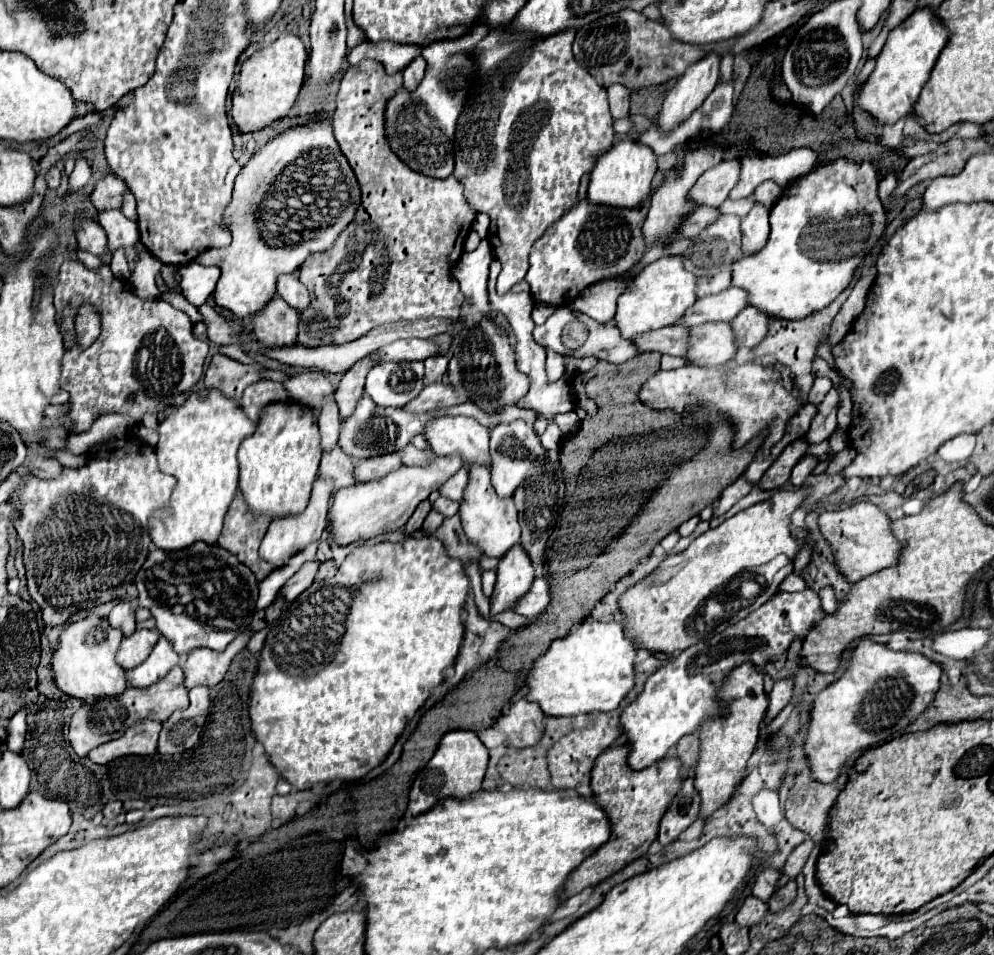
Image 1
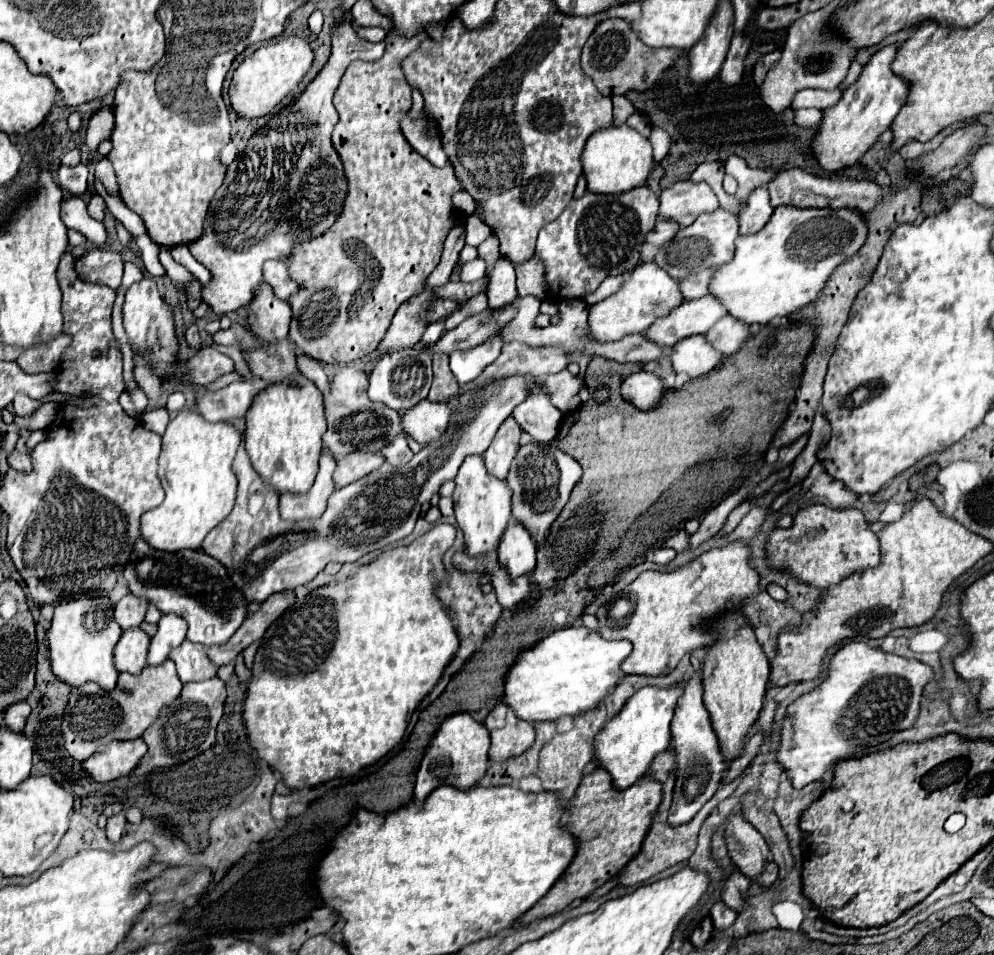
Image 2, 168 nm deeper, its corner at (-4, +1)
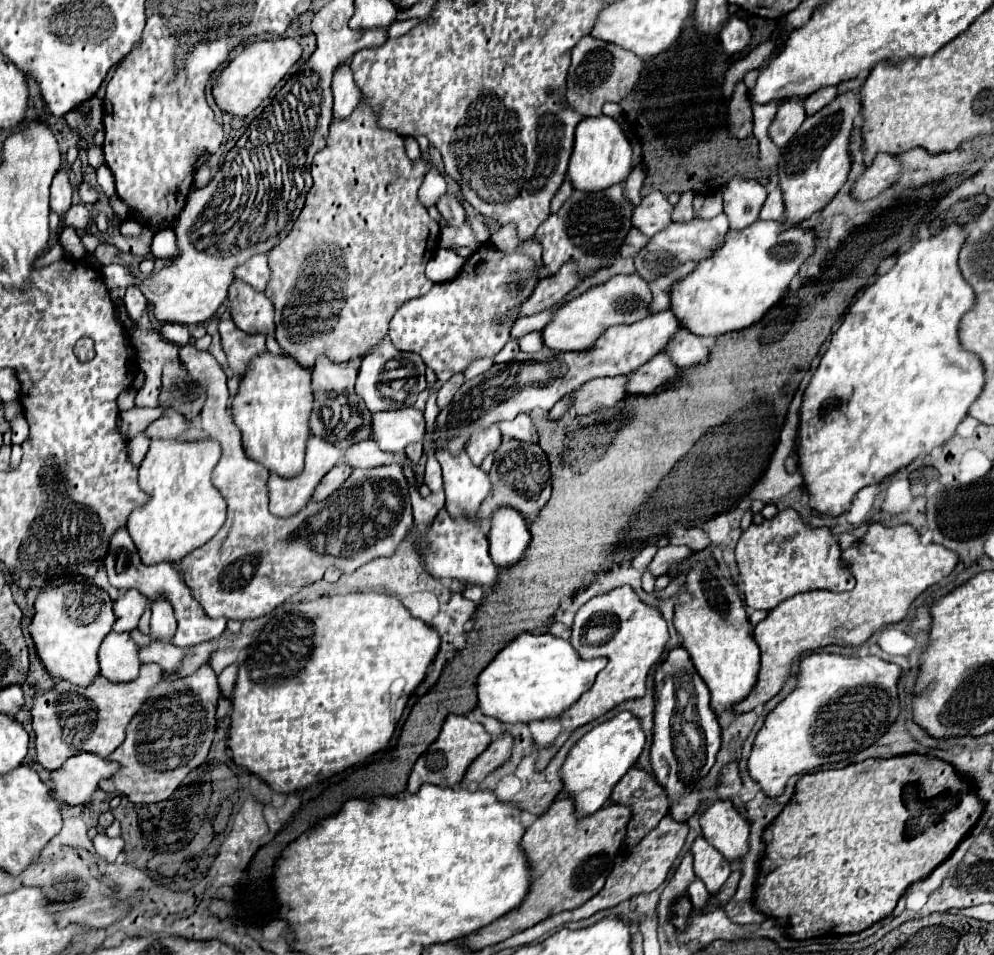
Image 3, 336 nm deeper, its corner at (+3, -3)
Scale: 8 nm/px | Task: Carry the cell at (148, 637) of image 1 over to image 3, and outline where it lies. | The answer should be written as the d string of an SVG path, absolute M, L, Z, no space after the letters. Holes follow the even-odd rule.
M111 631L99 649L101 675L117 683L133 681L139 675L139 667L141 667L137 653L139 647L135 645L135 641L127 631L125 633Z

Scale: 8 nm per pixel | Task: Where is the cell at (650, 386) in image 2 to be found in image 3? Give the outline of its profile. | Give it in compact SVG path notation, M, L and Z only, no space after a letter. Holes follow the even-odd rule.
M627 375L617 377L601 377L591 379L583 387L575 391L573 411L577 415L587 415L591 411L599 411L605 407L615 407L619 401L627 397Z

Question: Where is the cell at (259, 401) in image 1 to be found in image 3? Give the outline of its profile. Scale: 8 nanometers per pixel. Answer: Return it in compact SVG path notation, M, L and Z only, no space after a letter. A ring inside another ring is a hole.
M169 409L165 415L161 415L157 421L153 421L149 427L147 427L147 435L151 439L157 439L157 437L179 437L183 435L189 427L193 425L193 421L189 421L183 413L179 413L177 409Z

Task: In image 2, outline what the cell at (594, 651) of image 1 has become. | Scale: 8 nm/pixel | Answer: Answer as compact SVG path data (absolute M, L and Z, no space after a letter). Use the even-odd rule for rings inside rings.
M566 627L542 637L528 649L522 649L504 677L504 703L524 721L556 721L564 715L576 715L594 709L622 681L620 663L630 655L630 641L604 641L586 627Z

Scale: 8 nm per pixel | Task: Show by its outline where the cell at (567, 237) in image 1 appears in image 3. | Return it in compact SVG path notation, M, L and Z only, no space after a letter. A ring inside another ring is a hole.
M613 185L597 193L573 191L573 195L563 203L563 207L557 213L549 215L535 233L535 239L543 247L543 263L547 271L557 273L561 265L573 261L583 281L587 277L593 277L601 267L611 265L629 229L633 229L631 223L633 209L635 205L625 197L621 185Z

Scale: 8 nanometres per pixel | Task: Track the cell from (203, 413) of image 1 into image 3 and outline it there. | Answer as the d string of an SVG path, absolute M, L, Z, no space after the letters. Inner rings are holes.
M153 439L151 441L149 451L139 467L139 485L145 493L151 495L151 501L145 507L135 509L127 521L127 531L133 543L137 545L141 559L147 565L155 565L163 561L179 563L193 549L205 545L223 527L227 517L227 503L221 497L221 493L213 489L213 483L211 483L211 473L219 459L221 459L221 445L213 439L203 439L203 441Z

